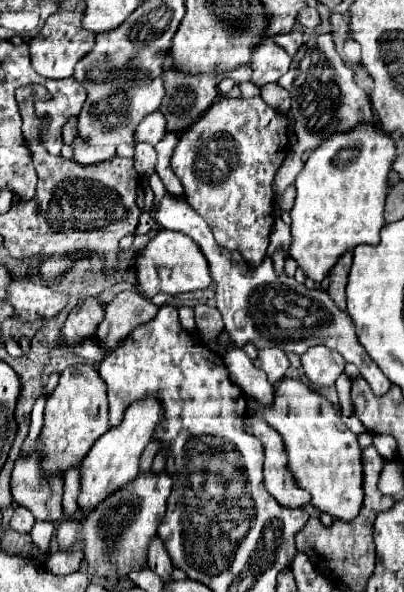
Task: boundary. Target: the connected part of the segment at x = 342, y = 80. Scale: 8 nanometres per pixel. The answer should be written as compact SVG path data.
M320 34L306 42L302 50L298 50L298 54L292 58L290 70L278 80L278 84L286 88L292 96L290 114L294 118L294 132L298 138L296 146L302 152L306 148L318 148L324 140L338 132L350 132L360 122L376 122L368 94L364 94L364 90L356 84L354 72L334 50L330 34Z

